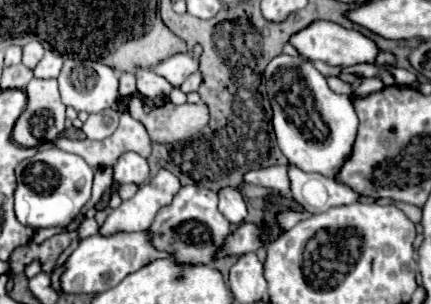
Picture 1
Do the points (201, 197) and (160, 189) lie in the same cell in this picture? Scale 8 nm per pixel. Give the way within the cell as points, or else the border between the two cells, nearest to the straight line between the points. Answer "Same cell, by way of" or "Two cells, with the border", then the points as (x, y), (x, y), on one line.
Two cells, with the border (148, 232), (151, 223), (154, 222), (155, 215), (164, 206), (169, 206), (172, 203), (174, 196), (180, 191), (181, 186)

